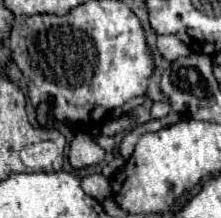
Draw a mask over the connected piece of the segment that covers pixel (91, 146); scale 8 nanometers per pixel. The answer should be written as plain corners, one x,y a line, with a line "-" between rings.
77,134
69,146
69,162
73,168
95,166
103,160
105,150
85,134

